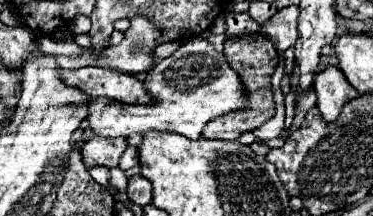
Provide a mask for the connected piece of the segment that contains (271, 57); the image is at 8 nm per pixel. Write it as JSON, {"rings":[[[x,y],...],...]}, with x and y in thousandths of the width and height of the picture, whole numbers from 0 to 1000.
{"rings":[[[684,148],[684,157],[657,157],[657,167],[630,167],[603,185],[603,259],[614,269],[614,296],[625,324],[641,343],[651,398],[657,398],[657,444],[662,444],[662,500],[657,509],[625,509],[625,528],[598,528],[592,546],[571,546],[566,565],[550,574],[544,630],[550,639],[582,639],[582,648],[630,648],[646,611],[684,602],[700,583],[710,556],[721,556],[737,528],[737,472],[732,472],[732,426],[727,426],[727,343],[748,287],[748,241],[737,204],[710,176],[710,157]]]}

